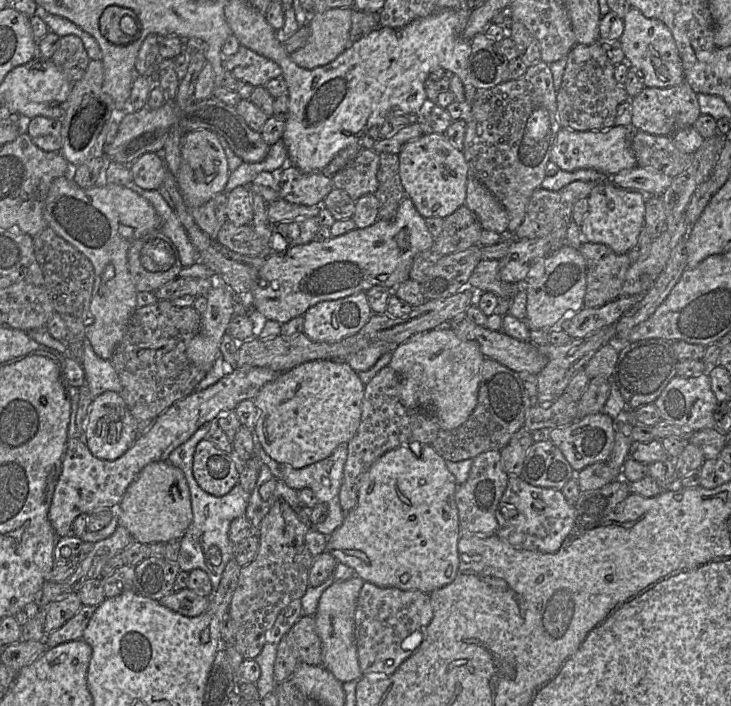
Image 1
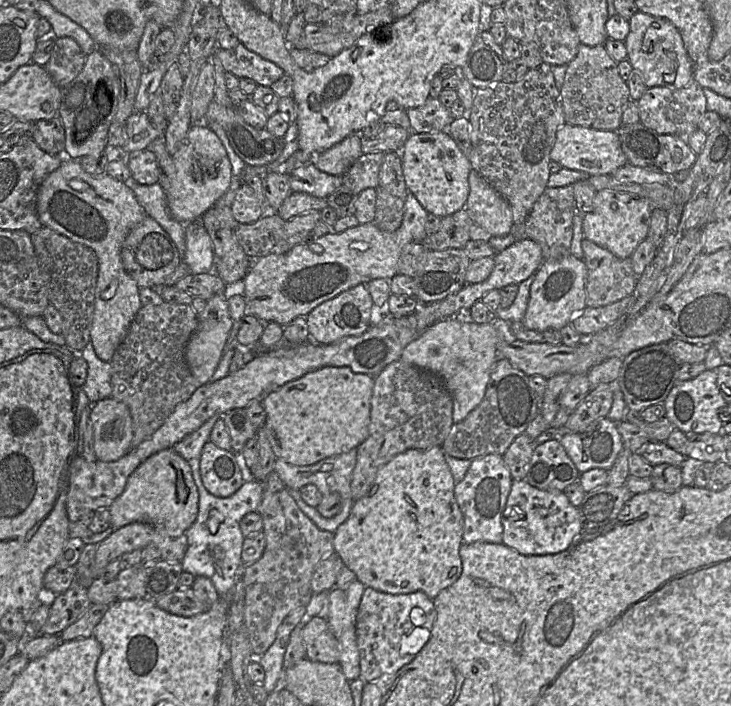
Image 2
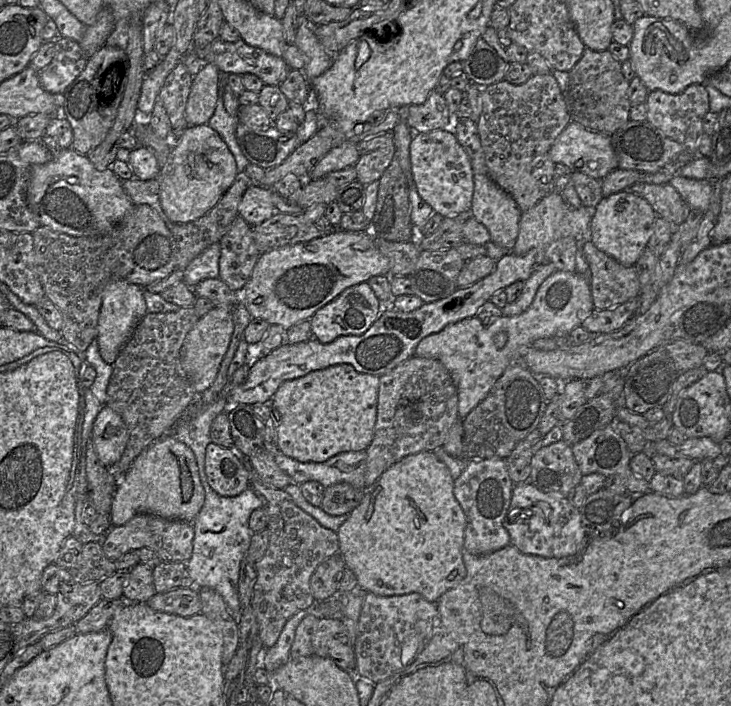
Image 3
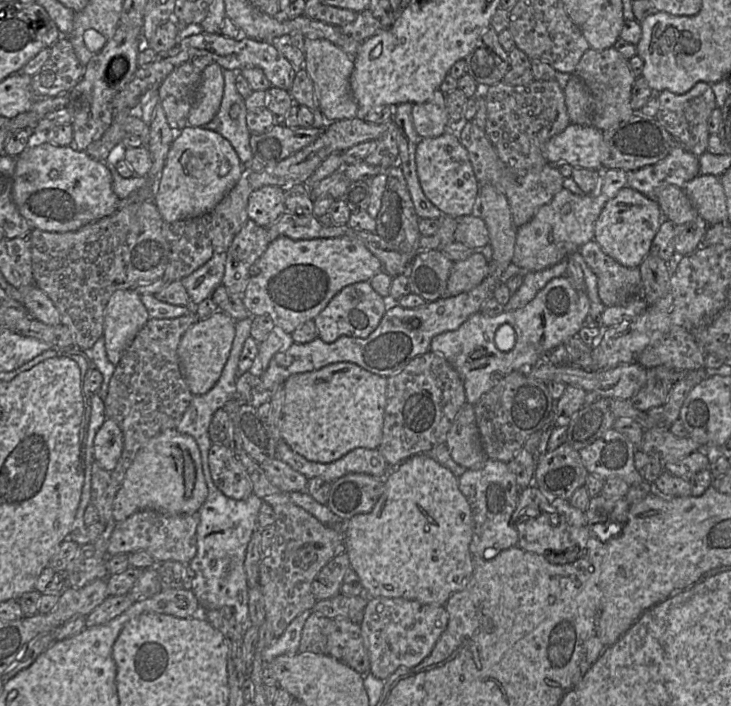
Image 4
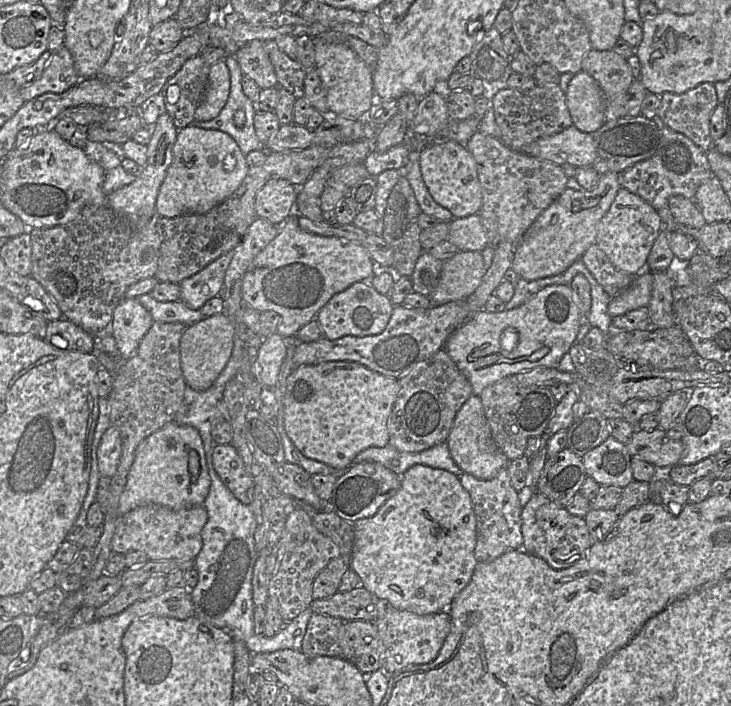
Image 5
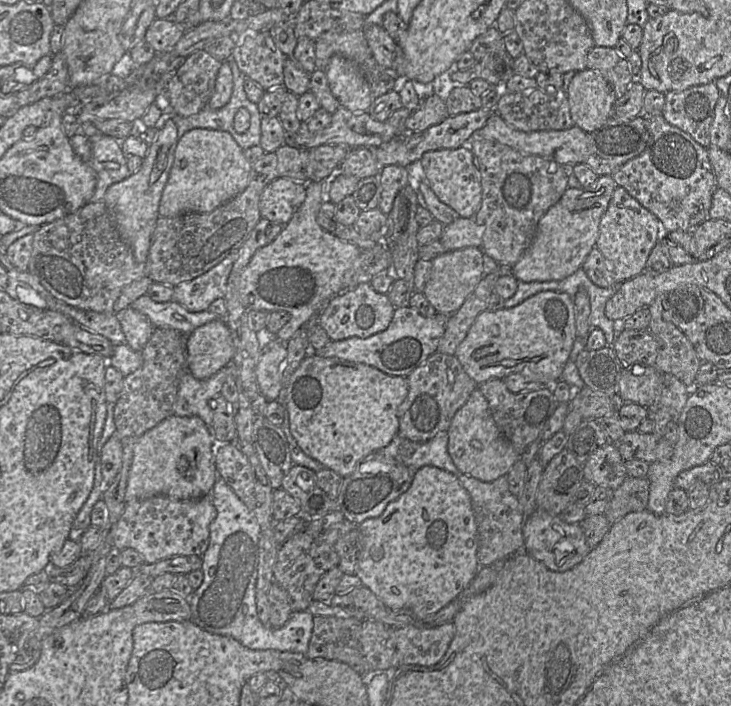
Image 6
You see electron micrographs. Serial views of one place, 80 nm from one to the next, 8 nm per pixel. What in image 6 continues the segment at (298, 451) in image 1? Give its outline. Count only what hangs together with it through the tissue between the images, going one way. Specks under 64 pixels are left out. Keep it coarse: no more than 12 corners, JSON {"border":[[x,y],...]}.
{"border":[[309,353],[290,431],[344,478],[398,434],[406,377]]}

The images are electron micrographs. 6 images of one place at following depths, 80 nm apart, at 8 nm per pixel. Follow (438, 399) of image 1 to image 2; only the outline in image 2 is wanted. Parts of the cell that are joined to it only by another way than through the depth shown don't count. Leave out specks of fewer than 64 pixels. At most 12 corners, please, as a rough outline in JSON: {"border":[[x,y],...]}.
{"border":[[440,320],[399,360],[438,376],[453,423],[482,401],[509,323]]}

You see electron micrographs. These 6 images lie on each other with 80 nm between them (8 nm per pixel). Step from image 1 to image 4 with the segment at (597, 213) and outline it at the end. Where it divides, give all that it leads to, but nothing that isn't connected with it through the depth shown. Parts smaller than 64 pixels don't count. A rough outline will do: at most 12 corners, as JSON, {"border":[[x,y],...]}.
{"border":[[626,186],[605,204],[594,241],[639,268],[663,220],[656,201]]}

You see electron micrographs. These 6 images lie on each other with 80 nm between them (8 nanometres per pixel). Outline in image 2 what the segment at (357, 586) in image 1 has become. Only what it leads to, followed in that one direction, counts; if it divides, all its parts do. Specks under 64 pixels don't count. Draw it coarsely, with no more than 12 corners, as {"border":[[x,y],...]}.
{"border":[[365,586],[328,592],[326,620],[349,681],[360,676],[356,623]]}

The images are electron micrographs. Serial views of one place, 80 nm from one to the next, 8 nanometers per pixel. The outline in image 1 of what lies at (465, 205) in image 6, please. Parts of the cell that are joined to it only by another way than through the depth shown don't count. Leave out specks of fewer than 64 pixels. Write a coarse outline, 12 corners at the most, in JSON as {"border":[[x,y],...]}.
{"border":[[446,135],[403,145],[399,175],[424,218],[465,204],[469,166]]}

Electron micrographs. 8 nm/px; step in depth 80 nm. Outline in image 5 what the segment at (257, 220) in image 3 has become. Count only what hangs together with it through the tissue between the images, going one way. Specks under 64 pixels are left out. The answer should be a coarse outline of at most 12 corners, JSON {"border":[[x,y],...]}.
{"border":[[270,180],[256,194],[257,218],[281,226],[299,187]]}

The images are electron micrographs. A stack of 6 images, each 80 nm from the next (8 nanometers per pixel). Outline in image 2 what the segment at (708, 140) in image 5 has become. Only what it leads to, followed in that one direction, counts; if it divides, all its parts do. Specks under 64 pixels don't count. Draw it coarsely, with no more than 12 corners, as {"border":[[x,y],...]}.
{"border":[[695,81],[647,88],[640,123],[687,143],[707,111]]}

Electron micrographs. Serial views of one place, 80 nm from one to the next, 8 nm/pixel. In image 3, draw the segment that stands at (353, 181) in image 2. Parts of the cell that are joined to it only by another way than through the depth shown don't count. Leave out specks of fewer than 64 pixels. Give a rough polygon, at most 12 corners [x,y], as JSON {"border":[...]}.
{"border":[[389,143],[361,155],[354,165],[357,181],[379,181],[395,158]]}

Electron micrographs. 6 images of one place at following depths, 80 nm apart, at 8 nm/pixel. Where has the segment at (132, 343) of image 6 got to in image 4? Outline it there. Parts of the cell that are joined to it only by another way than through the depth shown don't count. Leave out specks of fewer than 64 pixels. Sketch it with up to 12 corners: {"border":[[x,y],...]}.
{"border":[[134,289],[105,308],[105,349],[118,365],[150,319]]}

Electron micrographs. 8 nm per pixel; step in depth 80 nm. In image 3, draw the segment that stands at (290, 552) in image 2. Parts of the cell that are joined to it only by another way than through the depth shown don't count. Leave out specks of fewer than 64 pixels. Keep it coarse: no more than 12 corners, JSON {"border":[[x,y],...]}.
{"border":[[265,484],[248,485],[268,516],[251,599],[268,649],[313,606],[310,578],[339,553],[337,532]]}

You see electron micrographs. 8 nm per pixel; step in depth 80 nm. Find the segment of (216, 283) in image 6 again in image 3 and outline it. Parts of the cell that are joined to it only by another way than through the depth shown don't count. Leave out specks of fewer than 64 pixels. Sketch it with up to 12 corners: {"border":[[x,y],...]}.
{"border":[[219,243],[194,258],[183,282],[193,288],[204,279],[219,277]]}

